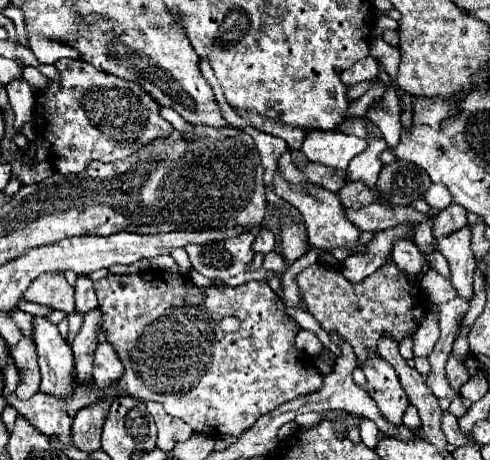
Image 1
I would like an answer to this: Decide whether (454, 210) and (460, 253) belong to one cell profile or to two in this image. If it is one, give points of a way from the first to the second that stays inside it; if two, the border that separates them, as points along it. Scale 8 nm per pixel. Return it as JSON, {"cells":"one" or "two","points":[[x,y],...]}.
{"cells":"two","points":[[435,240],[439,238],[445,238],[446,235],[454,234],[456,231],[462,230],[464,227],[469,226]]}

